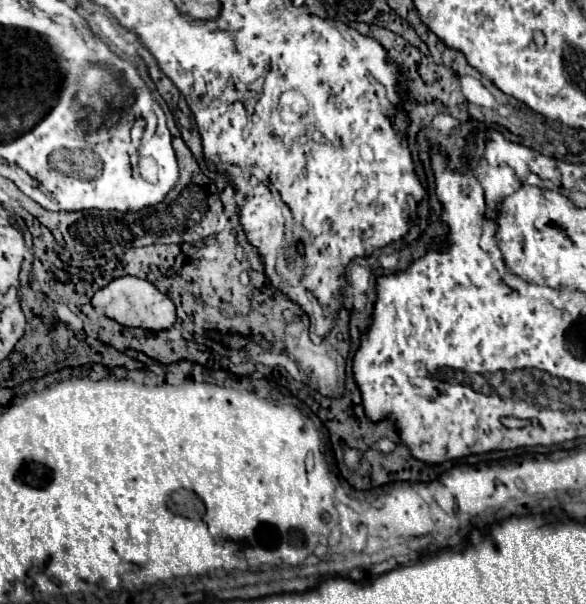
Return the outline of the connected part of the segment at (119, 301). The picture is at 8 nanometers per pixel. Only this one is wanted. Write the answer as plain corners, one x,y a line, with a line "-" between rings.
138,277
114,279
110,285
100,289
92,297
92,305
102,307
110,319
116,319
124,327
142,327
142,329
162,331
162,329
170,329
176,321
174,303
164,293
160,293
150,281
144,281

